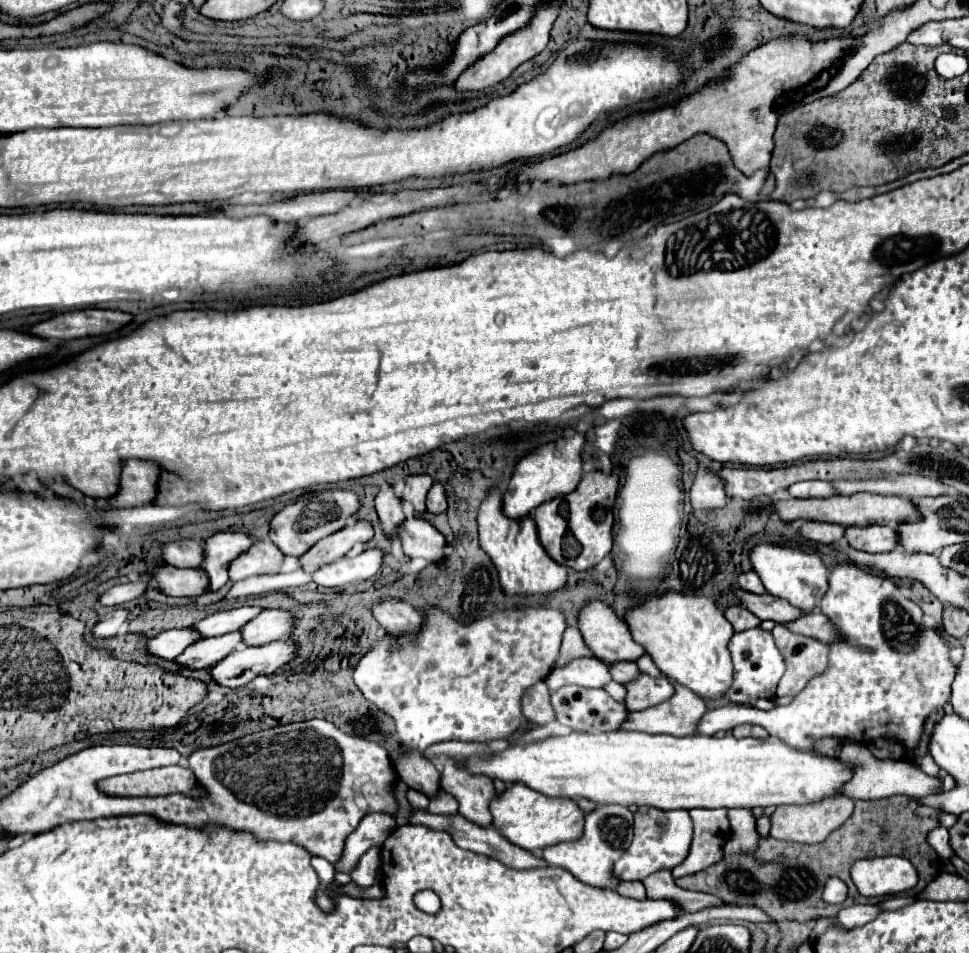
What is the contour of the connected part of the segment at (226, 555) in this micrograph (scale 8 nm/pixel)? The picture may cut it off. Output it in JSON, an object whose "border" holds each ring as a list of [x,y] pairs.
{"border":[[[217,532],[203,542],[205,546],[205,570],[211,578],[211,592],[219,590],[227,582],[229,564],[247,552],[255,540],[243,532]]]}

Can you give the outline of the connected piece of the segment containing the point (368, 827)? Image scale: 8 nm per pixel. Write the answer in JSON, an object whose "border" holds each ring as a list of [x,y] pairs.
{"border":[[[365,814],[357,830],[347,838],[343,858],[335,864],[339,872],[351,872],[359,856],[365,854],[371,846],[381,846],[385,838],[395,830],[395,818],[389,814]]]}

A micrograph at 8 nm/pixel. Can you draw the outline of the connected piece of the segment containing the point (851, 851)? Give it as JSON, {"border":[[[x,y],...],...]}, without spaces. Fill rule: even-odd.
{"border":[[[891,796],[881,800],[857,800],[853,816],[835,832],[827,836],[821,844],[795,844],[781,842],[775,838],[761,838],[759,850],[753,856],[731,856],[721,862],[709,866],[709,870],[701,870],[697,874],[675,880],[677,886],[685,890],[707,892],[721,898],[725,904],[737,906],[757,906],[769,914],[773,922],[797,920],[809,922],[819,918],[837,916],[843,906],[853,904],[875,904],[875,898],[865,898],[857,892],[851,880],[851,866],[855,860],[873,858],[873,856],[903,856],[907,858],[919,874],[919,888],[923,890],[931,880],[935,880],[943,868],[941,858],[927,844],[925,836],[929,830],[939,826],[939,810],[917,804],[909,796]],[[783,854],[787,858],[785,864],[775,866],[773,858]],[[839,876],[845,884],[849,884],[849,896],[843,904],[831,906],[823,902],[821,892],[827,878]],[[809,888],[809,890],[803,890]]]}

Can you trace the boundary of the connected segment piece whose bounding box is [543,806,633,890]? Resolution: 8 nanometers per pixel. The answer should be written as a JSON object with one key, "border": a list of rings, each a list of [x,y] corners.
{"border":[[[597,806],[597,810],[585,814],[585,834],[577,842],[563,842],[561,846],[549,846],[543,850],[543,858],[549,866],[559,866],[569,870],[577,880],[597,886],[615,890],[621,880],[613,872],[613,864],[625,854],[633,838],[633,814],[625,806]]]}

